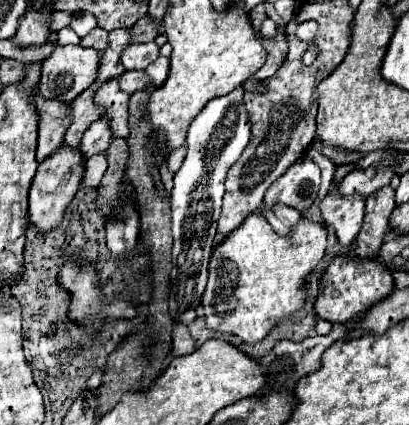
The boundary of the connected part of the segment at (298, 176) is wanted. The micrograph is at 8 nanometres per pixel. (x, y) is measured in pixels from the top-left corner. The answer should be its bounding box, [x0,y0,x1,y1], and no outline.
[262,157,320,211]

